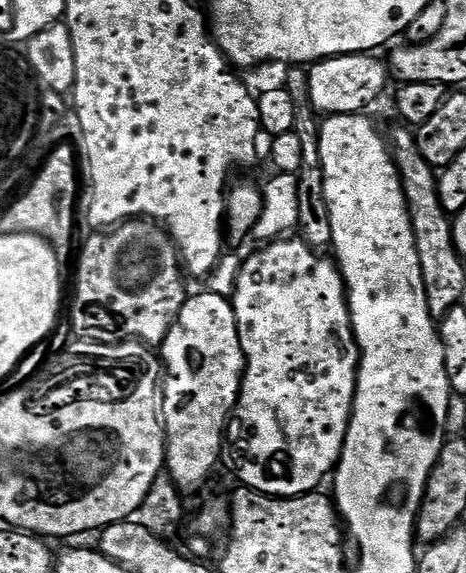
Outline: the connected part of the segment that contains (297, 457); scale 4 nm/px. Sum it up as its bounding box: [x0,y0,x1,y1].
[230,237,360,499]

